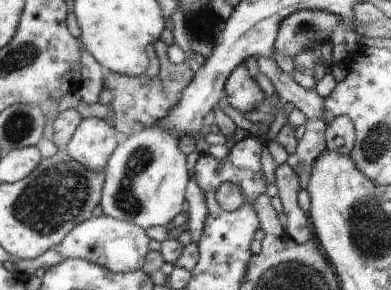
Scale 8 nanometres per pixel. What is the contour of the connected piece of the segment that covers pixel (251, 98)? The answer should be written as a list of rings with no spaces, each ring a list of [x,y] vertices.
[[[245,64],[232,70],[225,82],[225,101],[232,108],[246,114],[264,102],[264,93],[255,78],[250,76]]]

